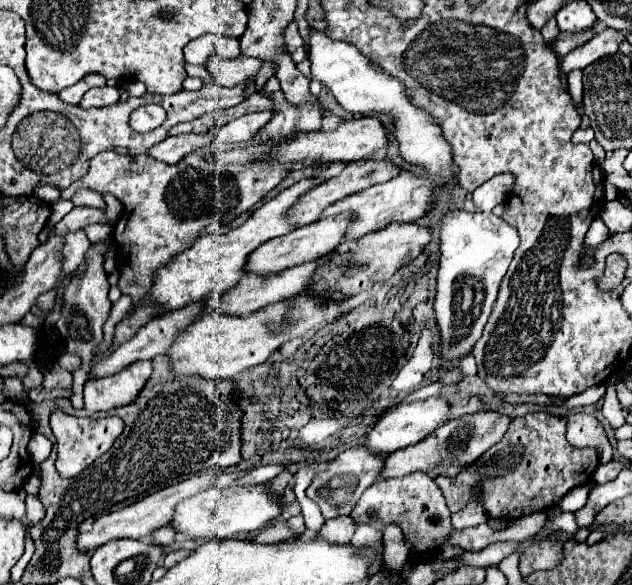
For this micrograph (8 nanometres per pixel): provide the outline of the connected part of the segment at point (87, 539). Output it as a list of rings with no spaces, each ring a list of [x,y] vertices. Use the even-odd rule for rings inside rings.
[[[212,468],[208,470],[206,474],[200,474],[200,476],[192,476],[184,482],[178,482],[178,484],[172,484],[160,492],[154,492],[146,498],[142,498],[140,502],[134,502],[122,510],[116,510],[116,512],[108,512],[108,514],[102,514],[94,520],[92,528],[88,532],[80,532],[76,536],[76,546],[84,552],[84,554],[92,554],[98,546],[110,542],[110,540],[118,540],[118,538],[132,538],[132,540],[146,540],[154,530],[166,526],[172,522],[172,514],[174,514],[174,508],[178,502],[182,502],[184,498],[190,498],[192,494],[198,494],[202,488],[210,488],[214,480],[218,480],[218,486],[220,488],[228,488],[230,484],[234,484],[236,478],[240,478],[242,472],[232,472],[232,474],[226,474],[226,472],[220,472],[218,468]],[[154,522],[158,522],[158,526],[154,528]]]

